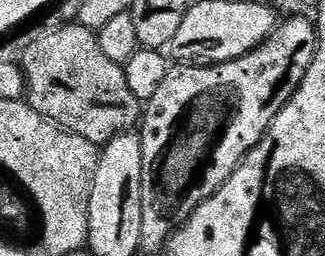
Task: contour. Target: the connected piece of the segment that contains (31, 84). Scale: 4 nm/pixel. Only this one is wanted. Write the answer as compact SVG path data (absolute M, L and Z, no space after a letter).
M69 24L58 28L57 30L49 30L40 32L40 35L29 44L24 50L24 62L22 61L22 69L24 71L24 81L26 83L26 101L33 110L36 110L42 117L48 119L49 122L55 122L62 130L68 130L71 134L82 136L86 140L97 144L103 144L111 140L114 136L131 131L133 127L141 121L142 103L134 96L134 92L130 92L130 84L126 84L126 76L124 75L124 67L114 64L114 60L103 55L102 50L98 48L96 43L96 34L91 30L87 30L85 26L79 24Z

